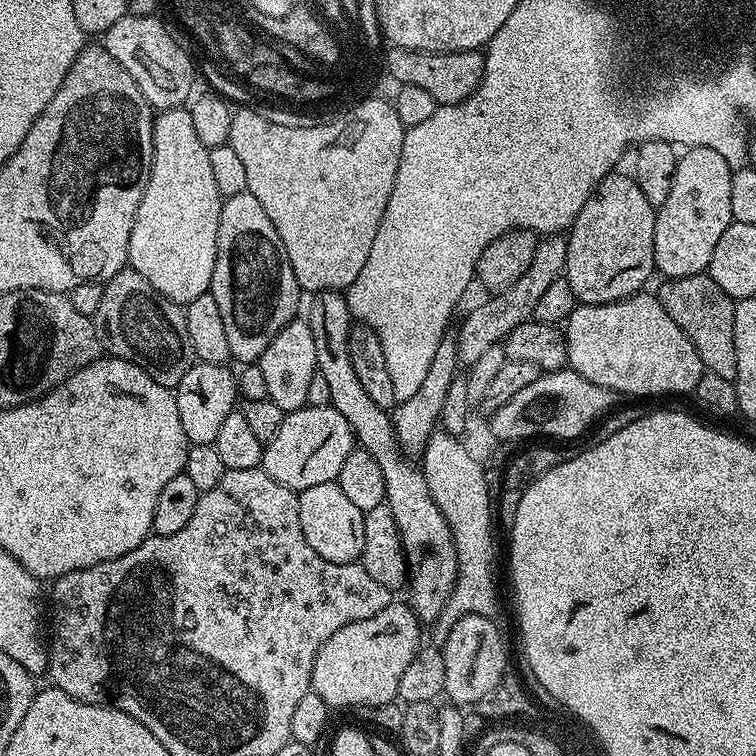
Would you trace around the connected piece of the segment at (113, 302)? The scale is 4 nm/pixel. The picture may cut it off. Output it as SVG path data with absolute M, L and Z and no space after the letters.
M125 266L104 284L102 303L98 305L94 323L103 351L108 356L117 356L146 370L146 374L162 386L176 389L182 378L186 378L186 370L192 368L194 357L184 308L158 294L158 290L154 290L154 286L131 266Z

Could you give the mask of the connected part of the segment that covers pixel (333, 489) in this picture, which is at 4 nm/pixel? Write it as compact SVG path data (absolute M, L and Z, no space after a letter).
M322 482L322 486L310 486L310 490L299 493L302 534L317 554L326 562L355 564L364 553L364 512L346 498L342 486L335 482Z

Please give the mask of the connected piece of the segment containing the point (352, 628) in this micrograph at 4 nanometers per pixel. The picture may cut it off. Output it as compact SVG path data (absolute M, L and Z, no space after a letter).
M393 602L378 610L374 618L350 622L338 634L330 634L314 658L311 691L328 704L329 709L356 708L363 710L391 704L398 697L398 682L406 666L422 647L422 621L404 602Z

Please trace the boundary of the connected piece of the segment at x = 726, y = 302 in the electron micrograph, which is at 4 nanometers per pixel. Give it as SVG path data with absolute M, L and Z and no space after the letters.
M703 272L686 278L665 279L658 291L661 306L678 322L682 334L690 338L698 358L707 371L719 374L721 378L735 381L738 370L738 354L734 354L734 310L735 303L731 296L714 282L714 278Z

